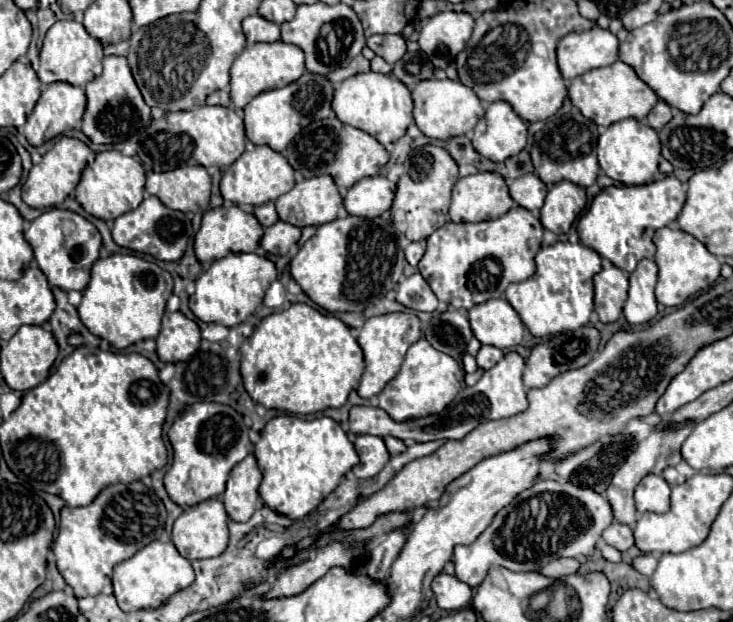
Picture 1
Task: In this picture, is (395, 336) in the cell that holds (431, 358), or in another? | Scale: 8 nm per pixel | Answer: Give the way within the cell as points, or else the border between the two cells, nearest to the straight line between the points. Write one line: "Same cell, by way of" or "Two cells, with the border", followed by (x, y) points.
Two cells, with the border (408, 350), (408, 348), (410, 348), (412, 344), (415, 344), (422, 336)

